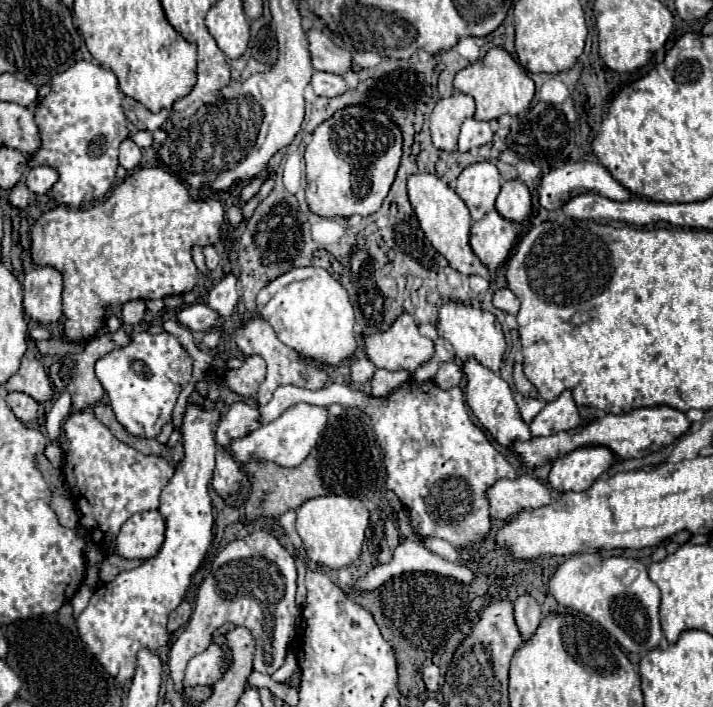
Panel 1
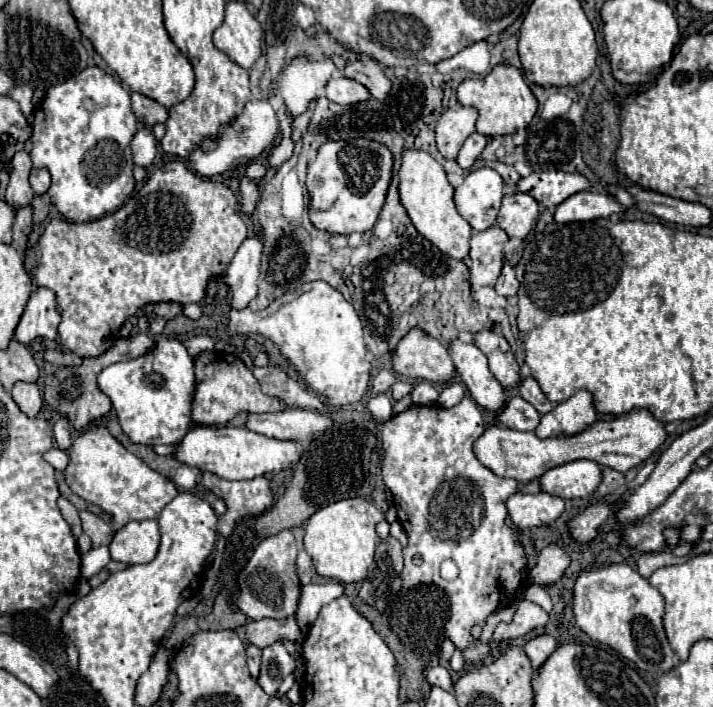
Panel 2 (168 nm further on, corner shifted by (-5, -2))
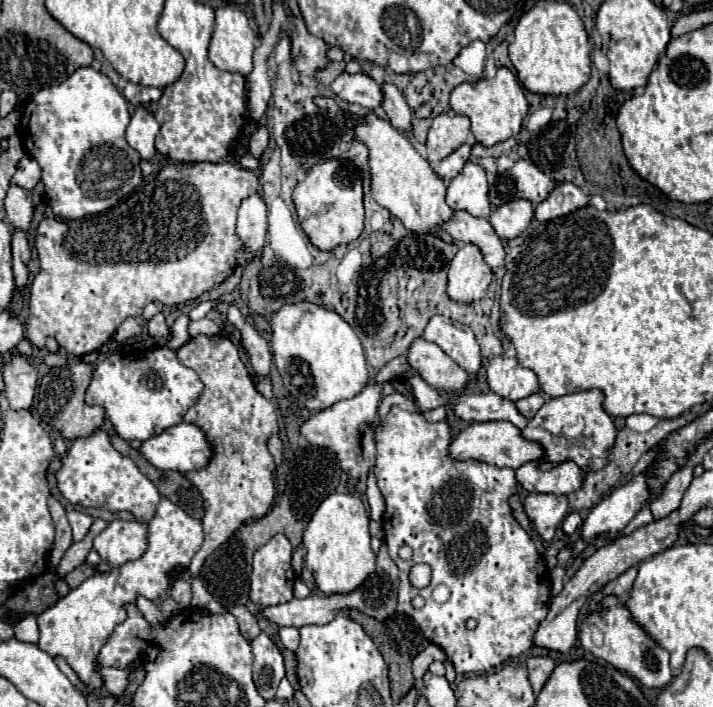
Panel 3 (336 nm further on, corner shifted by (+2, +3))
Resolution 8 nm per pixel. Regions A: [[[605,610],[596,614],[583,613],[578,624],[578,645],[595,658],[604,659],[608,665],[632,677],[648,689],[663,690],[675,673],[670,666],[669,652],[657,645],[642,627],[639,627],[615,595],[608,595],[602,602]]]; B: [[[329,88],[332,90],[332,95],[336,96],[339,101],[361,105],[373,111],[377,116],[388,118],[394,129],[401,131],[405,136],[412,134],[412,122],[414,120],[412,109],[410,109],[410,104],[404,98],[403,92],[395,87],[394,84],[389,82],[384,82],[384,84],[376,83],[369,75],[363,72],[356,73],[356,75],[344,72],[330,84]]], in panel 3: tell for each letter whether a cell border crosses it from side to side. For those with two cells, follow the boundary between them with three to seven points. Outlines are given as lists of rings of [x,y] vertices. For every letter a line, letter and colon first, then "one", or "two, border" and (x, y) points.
A: one
B: two, border (382, 84), (383, 102), (381, 106), (385, 116)

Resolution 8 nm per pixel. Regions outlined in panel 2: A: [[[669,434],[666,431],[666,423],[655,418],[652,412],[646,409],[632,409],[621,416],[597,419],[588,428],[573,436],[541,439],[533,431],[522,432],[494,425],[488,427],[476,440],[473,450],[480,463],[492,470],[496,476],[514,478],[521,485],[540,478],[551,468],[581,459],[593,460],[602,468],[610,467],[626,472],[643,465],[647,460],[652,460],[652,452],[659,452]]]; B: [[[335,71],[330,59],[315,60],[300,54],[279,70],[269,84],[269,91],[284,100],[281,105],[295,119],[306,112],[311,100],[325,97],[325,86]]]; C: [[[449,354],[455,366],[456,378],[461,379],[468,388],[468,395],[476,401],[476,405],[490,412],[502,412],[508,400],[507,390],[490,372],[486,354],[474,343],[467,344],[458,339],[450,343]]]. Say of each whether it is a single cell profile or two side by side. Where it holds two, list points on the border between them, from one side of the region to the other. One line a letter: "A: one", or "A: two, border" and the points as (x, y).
A: one
B: one
C: one

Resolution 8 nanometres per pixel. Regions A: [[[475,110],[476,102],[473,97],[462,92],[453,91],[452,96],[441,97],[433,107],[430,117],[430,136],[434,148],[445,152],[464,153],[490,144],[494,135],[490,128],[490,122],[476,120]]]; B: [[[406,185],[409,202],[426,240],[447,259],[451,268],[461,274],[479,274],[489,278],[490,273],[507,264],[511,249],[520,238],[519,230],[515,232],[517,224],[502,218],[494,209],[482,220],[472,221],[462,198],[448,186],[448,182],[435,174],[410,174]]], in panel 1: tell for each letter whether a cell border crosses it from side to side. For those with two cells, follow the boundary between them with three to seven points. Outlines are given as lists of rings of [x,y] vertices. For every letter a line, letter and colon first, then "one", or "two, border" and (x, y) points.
A: two, border (473, 117), (468, 117), (460, 126), (457, 138), (458, 150)
B: two, border (472, 221), (468, 234), (468, 244), (474, 255), (490, 272)

